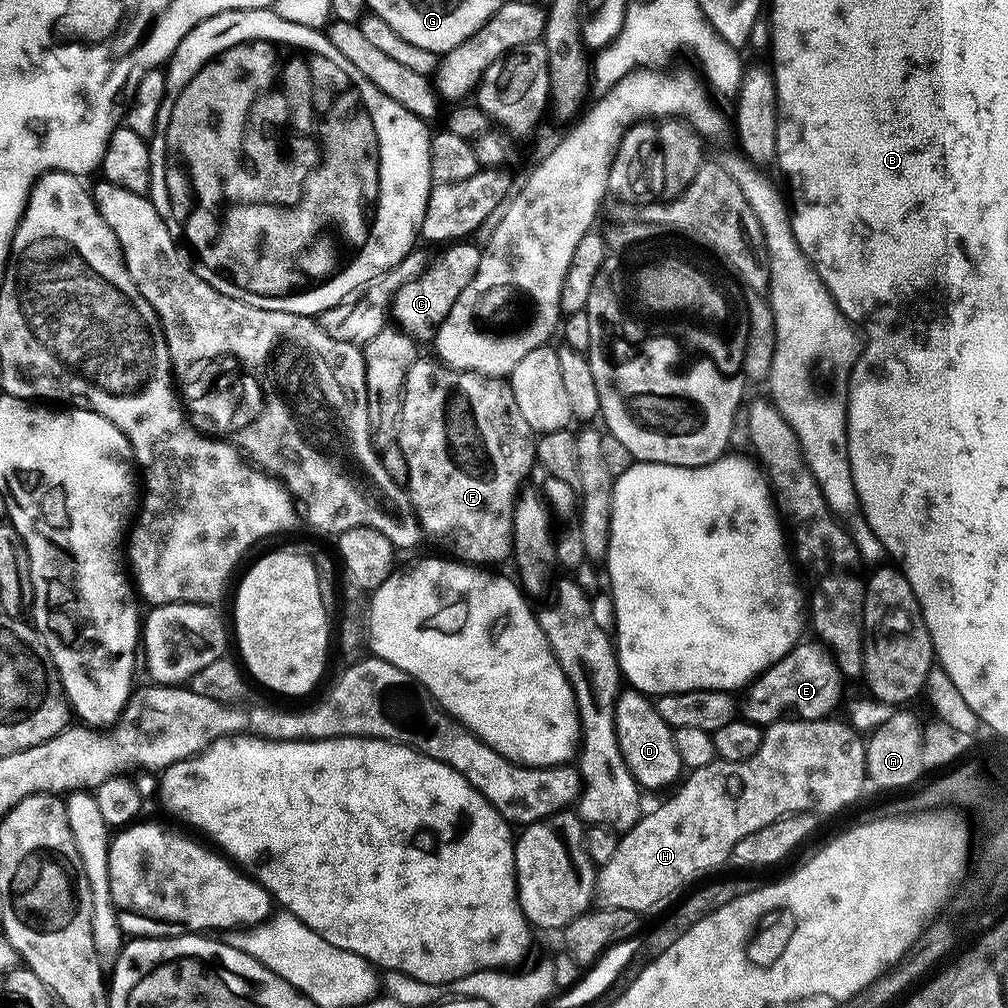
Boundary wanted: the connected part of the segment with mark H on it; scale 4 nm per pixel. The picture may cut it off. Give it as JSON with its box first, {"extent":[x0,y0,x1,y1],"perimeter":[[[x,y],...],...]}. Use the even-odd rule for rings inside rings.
{"extent":[594,718,868,914],"perimeter":[[[785,718],[777,720],[775,724],[769,724],[764,728],[764,741],[758,750],[758,754],[754,754],[754,758],[750,758],[746,762],[726,762],[717,758],[711,764],[691,769],[687,773],[688,781],[686,781],[686,776],[683,783],[675,789],[677,792],[672,800],[660,805],[653,812],[645,811],[641,815],[640,821],[630,831],[623,833],[617,839],[614,858],[610,858],[610,862],[599,865],[596,872],[596,885],[594,887],[595,903],[601,908],[621,908],[622,910],[634,910],[641,914],[647,914],[655,904],[660,904],[663,900],[670,899],[679,888],[685,887],[684,889],[687,889],[689,886],[697,883],[695,880],[699,876],[704,876],[707,872],[712,872],[715,868],[722,867],[724,863],[727,865],[734,846],[738,846],[738,842],[742,842],[742,838],[746,838],[746,834],[754,834],[754,830],[762,830],[762,826],[770,826],[770,822],[780,820],[784,816],[791,816],[793,812],[807,812],[809,810],[816,814],[821,814],[820,812],[840,812],[847,804],[854,803],[859,798],[864,784],[866,785],[866,773],[868,770],[866,754],[864,753],[866,744],[862,739],[861,733],[857,732],[850,723],[845,722],[843,719],[841,721],[836,719],[802,720],[799,718]]]}

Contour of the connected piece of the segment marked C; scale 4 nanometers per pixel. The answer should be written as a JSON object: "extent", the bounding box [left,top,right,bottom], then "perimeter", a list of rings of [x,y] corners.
{"extent":[390,242,481,342],"perimeter":[[[452,242],[436,261],[429,263],[420,275],[406,282],[392,297],[390,303],[390,316],[409,336],[422,342],[431,337],[439,328],[440,323],[450,314],[450,306],[458,302],[458,294],[470,286],[474,274],[478,270],[481,249],[475,248],[472,242]]]}

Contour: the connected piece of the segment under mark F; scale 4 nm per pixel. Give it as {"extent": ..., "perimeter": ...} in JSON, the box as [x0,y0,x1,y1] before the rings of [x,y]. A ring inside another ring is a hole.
{"extent":[398,358,536,566],"perimeter":[[[417,358],[408,368],[405,374],[403,400],[400,412],[400,432],[398,443],[402,454],[406,454],[406,466],[408,467],[408,483],[406,496],[412,499],[411,511],[416,514],[416,521],[420,523],[421,533],[428,536],[440,548],[445,548],[449,557],[473,566],[492,566],[488,564],[500,564],[504,559],[513,555],[512,551],[512,519],[516,510],[516,501],[525,487],[528,475],[536,464],[536,441],[532,427],[522,418],[522,410],[518,410],[518,402],[514,402],[511,383],[499,376],[489,376],[480,371],[452,368],[451,365],[441,362],[439,359],[423,360]]]}

